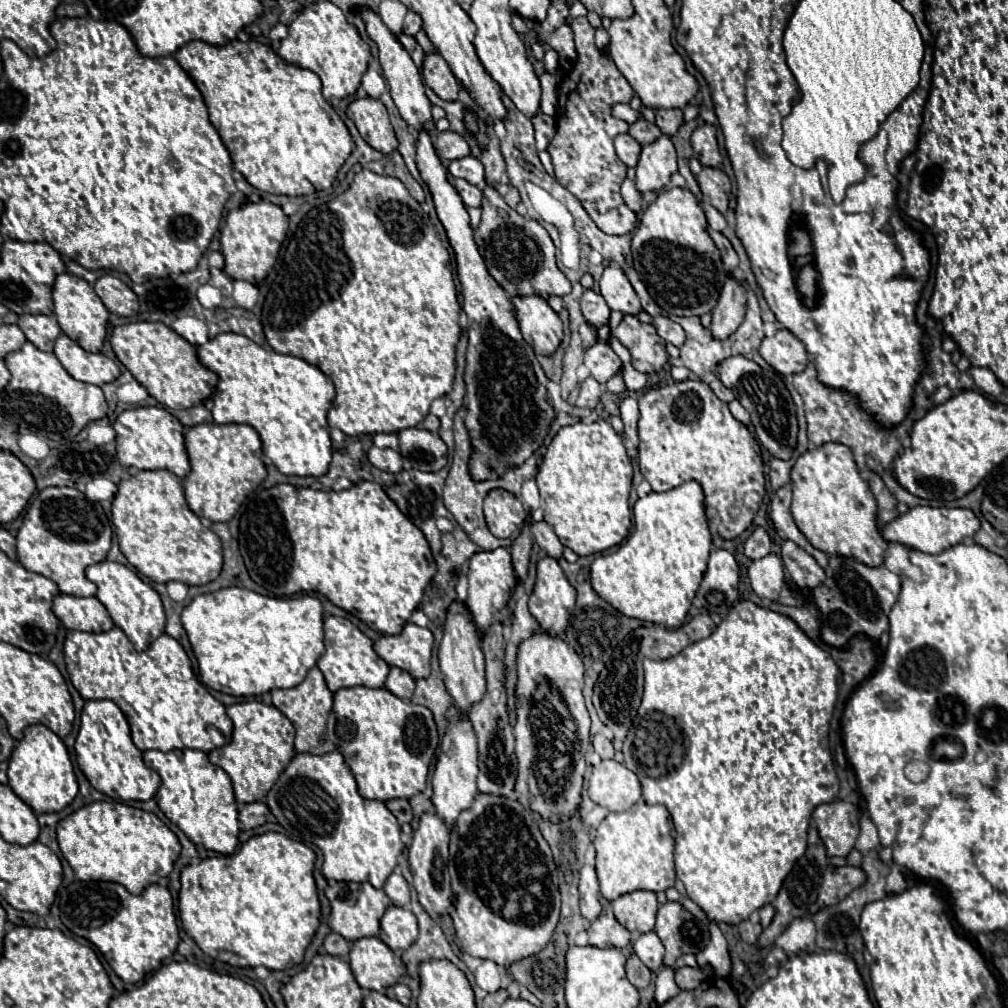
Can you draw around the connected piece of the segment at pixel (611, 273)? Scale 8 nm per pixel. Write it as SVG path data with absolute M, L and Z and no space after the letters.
M613 265L605 267L599 285L601 285L601 295L605 297L605 301L611 309L619 309L629 315L637 315L641 311L639 297L633 291L633 287L621 267L613 267Z

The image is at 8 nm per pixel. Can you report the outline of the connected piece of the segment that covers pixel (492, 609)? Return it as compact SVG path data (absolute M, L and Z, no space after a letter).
M497 547L493 551L475 553L469 559L467 579L469 579L469 597L467 597L465 605L471 611L479 633L483 633L483 627L491 625L491 621L505 621L505 607L507 607L511 593L515 589L515 583L517 583L513 577L509 547Z

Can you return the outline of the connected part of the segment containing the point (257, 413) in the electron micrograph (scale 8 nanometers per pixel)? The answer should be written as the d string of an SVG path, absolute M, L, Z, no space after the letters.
M219 333L215 339L209 339L205 345L197 347L197 357L209 371L213 371L219 377L215 393L211 397L213 399L211 413L215 423L251 425L261 437L263 453L283 475L319 477L327 473L331 463L331 437L327 427L327 411L335 399L335 387L321 369L309 365L299 357L281 355L269 347L265 349L237 333Z

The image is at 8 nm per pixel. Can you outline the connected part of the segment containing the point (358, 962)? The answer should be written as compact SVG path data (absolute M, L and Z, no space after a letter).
M379 937L351 943L349 965L355 981L363 989L385 991L405 975L405 963Z

